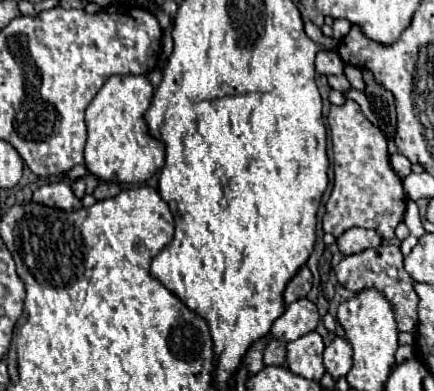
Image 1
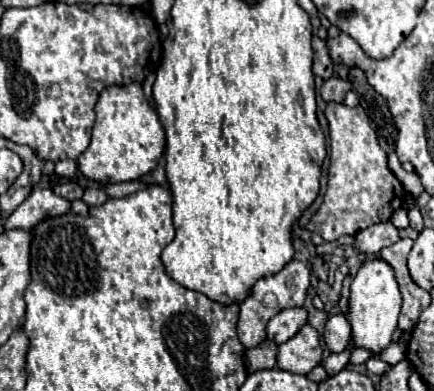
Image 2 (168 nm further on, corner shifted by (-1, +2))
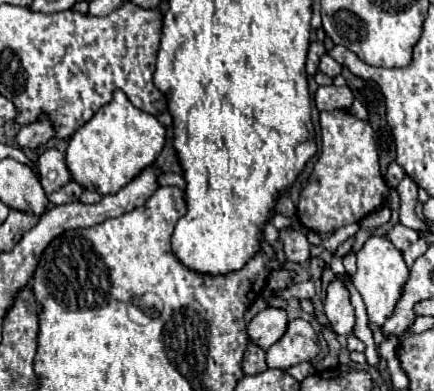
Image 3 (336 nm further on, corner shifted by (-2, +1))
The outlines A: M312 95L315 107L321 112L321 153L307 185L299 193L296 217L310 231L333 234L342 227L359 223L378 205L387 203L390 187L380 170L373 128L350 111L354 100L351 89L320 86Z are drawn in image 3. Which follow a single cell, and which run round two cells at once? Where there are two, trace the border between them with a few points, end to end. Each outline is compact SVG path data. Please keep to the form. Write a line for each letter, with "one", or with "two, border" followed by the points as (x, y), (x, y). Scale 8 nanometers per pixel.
A: two, border (349, 110), (347, 108), (337, 108), (321, 112)

